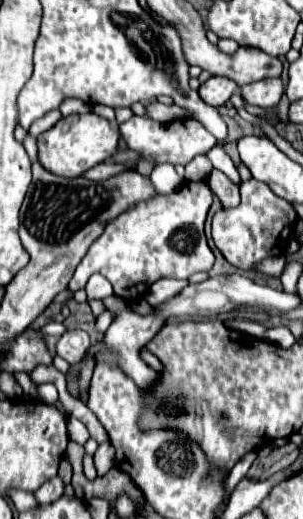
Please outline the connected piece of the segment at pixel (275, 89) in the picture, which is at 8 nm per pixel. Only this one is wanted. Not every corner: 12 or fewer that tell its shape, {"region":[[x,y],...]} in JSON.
{"region":[[280,78],[240,86],[244,104],[272,108],[284,92]]}

